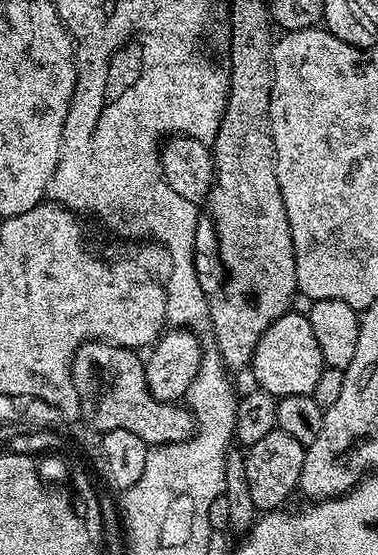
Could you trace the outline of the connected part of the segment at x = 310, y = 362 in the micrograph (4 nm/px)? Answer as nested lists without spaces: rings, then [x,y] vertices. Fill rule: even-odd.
[[[289,310],[279,316],[266,330],[266,334],[262,334],[252,355],[250,373],[256,379],[255,387],[277,398],[290,394],[311,396],[318,382],[318,374],[322,374],[326,367],[322,350],[318,350],[318,341],[314,339],[314,330],[310,330],[307,315],[303,311],[296,311]]]

